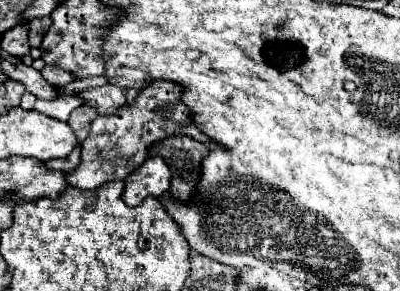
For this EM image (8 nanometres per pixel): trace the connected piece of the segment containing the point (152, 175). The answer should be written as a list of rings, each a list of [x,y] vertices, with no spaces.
[[[149,157],[131,175],[123,179],[123,201],[129,207],[141,205],[145,197],[161,197],[171,185],[171,171],[161,157]]]

